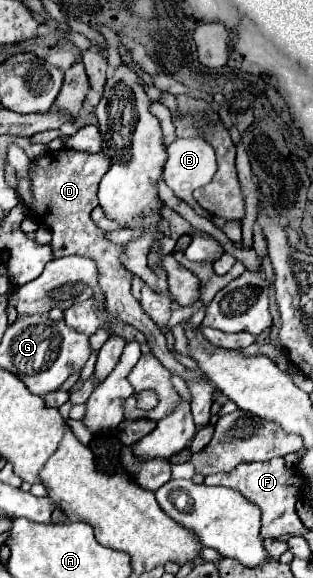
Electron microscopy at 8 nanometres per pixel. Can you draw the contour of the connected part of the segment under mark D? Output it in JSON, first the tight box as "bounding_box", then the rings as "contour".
{"bounding_box":[29,150,189,380],"contour":[[[57,150],[49,152],[43,158],[31,162],[31,190],[35,196],[35,206],[31,208],[29,216],[35,218],[37,224],[45,224],[51,228],[53,240],[53,254],[55,258],[63,256],[85,256],[91,258],[99,266],[99,286],[107,296],[107,310],[111,316],[139,328],[139,332],[145,334],[147,344],[153,352],[153,356],[173,374],[187,380],[189,368],[179,364],[171,350],[167,348],[165,334],[155,326],[155,322],[143,314],[141,304],[131,296],[131,274],[121,266],[119,254],[123,252],[123,244],[113,244],[103,238],[103,230],[91,220],[91,210],[99,204],[97,202],[97,186],[111,166],[109,158],[103,158],[101,154],[89,154],[89,152],[77,152],[77,150]]]}

